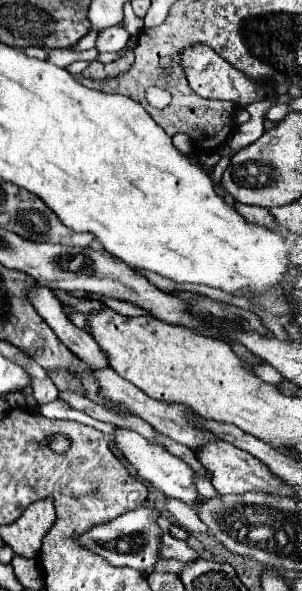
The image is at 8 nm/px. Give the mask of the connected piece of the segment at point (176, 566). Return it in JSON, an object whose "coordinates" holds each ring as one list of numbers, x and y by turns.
{"coordinates":[[165,559,165,561,159,561,155,566,155,572,162,573,175,573,178,574,185,565,177,559]]}

